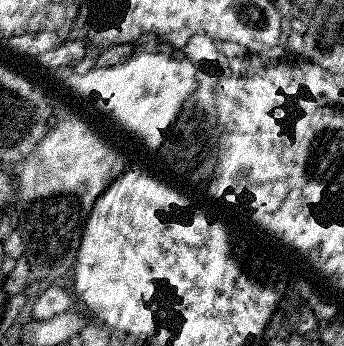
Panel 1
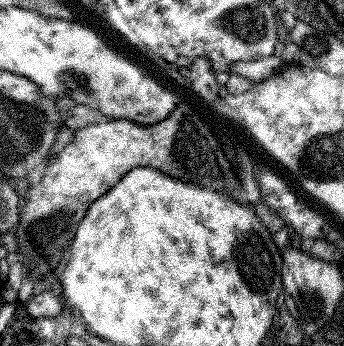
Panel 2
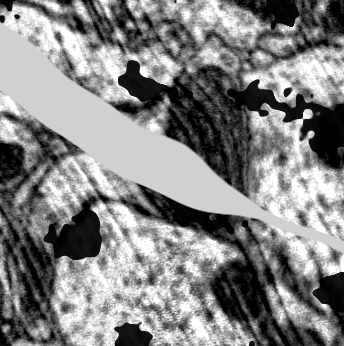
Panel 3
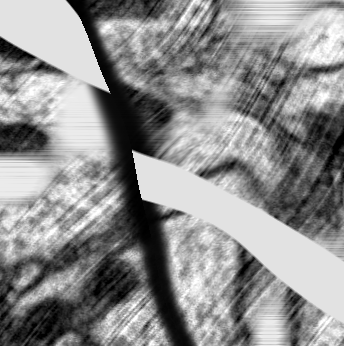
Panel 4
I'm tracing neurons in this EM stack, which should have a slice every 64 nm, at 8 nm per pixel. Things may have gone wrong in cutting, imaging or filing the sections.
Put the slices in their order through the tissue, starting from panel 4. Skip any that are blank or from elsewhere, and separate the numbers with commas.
4, 3, 2, 1

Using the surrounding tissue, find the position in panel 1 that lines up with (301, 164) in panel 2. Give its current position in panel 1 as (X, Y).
(305, 163)

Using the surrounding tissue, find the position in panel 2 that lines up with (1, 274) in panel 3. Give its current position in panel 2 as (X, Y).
(14, 258)

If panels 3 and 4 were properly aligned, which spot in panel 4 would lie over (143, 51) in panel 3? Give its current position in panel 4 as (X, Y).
(196, 62)

